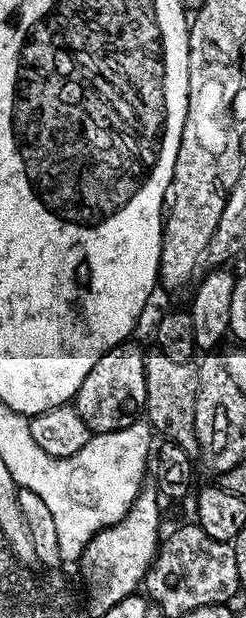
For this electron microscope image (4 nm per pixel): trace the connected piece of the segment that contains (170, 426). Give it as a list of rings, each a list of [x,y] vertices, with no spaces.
[[[149,351],[145,354],[145,370],[147,399],[144,416],[164,440],[175,442],[179,447],[183,447],[183,451],[187,451],[189,457],[196,458],[201,451],[195,435],[195,399],[199,391],[198,366],[193,361],[175,363],[175,359],[167,359],[167,355],[160,351]]]

